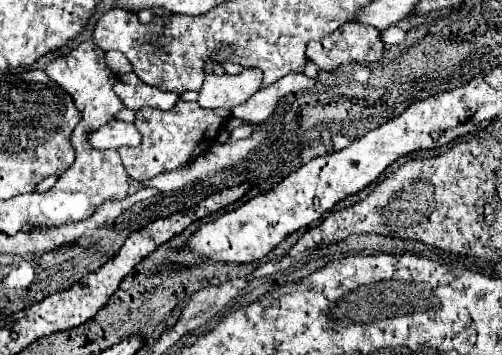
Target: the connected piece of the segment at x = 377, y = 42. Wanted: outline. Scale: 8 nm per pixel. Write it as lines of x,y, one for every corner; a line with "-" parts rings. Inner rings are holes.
346,23
322,41
312,41
306,49
306,57
318,65
318,69
334,73
340,65
350,65
350,63
366,63
372,65
380,61
386,53
386,47
382,43
382,33
370,25
364,23

